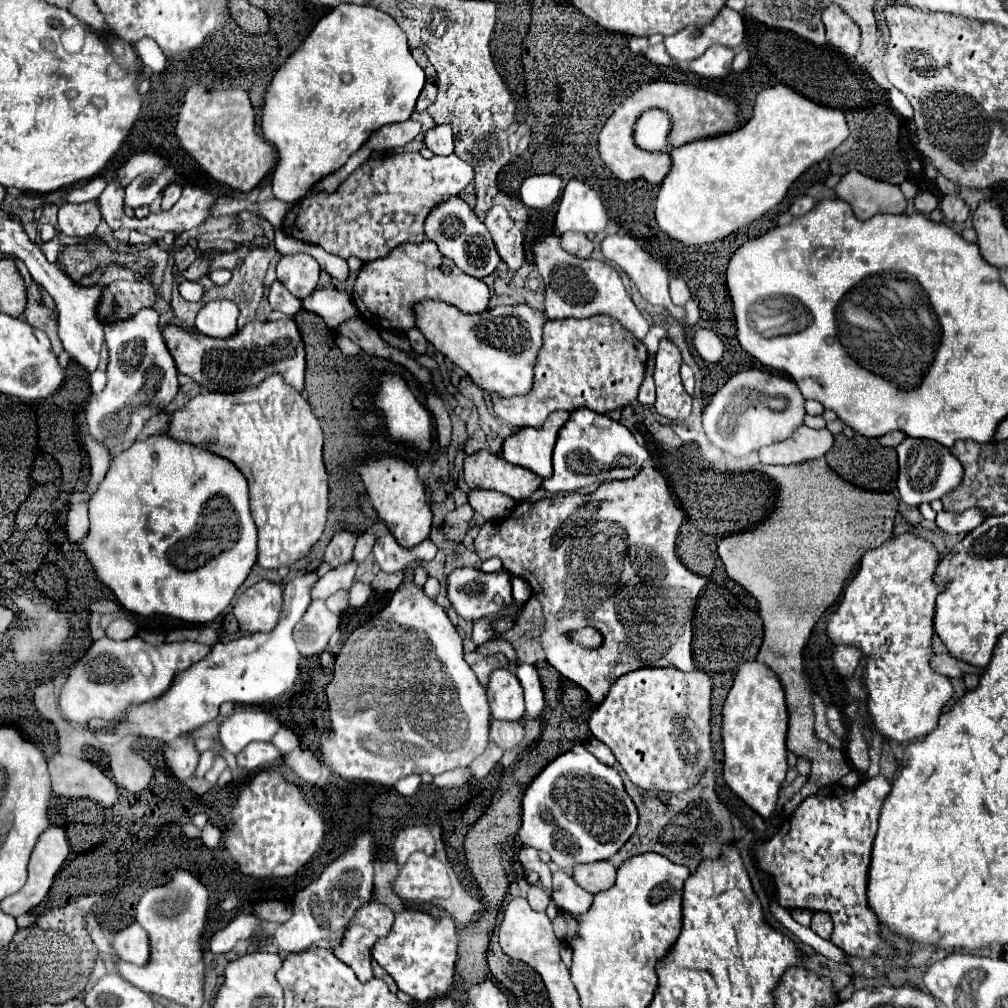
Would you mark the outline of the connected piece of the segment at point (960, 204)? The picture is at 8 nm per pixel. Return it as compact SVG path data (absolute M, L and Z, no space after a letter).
M957 194L943 196L943 200L941 200L941 210L943 210L945 218L947 218L947 220L953 220L953 222L965 222L967 216L969 216L967 204L965 204Z

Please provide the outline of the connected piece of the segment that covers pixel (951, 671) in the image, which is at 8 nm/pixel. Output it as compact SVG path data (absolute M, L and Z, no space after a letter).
M935 654L933 656L933 660L931 660L931 664L933 664L933 668L937 668L937 672L941 672L941 674L945 674L945 676L949 676L949 678L963 678L967 672L969 674L983 674L983 670L979 670L979 668L973 668L973 666L969 666L969 664L965 664L965 662L961 662L961 660L957 660L957 658L953 658L953 656L949 656L949 654Z

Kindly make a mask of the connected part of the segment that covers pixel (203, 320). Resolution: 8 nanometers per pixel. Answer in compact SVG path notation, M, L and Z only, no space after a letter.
M211 300L199 310L195 328L211 338L229 338L237 334L237 316L239 310L233 302Z

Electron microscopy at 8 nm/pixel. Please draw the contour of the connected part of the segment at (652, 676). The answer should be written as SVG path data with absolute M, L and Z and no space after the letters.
M637 668L621 678L617 678L613 682L613 686L609 688L607 698L597 706L597 710L591 714L589 718L589 730L593 732L595 738L599 738L603 744L607 744L617 762L623 766L625 774L631 778L631 782L643 790L657 790L657 792L685 792L689 788L693 788L699 778L703 776L707 762L713 758L713 750L711 750L711 688L713 688L713 678L709 672L705 670L693 670L693 672L681 672L677 668Z

